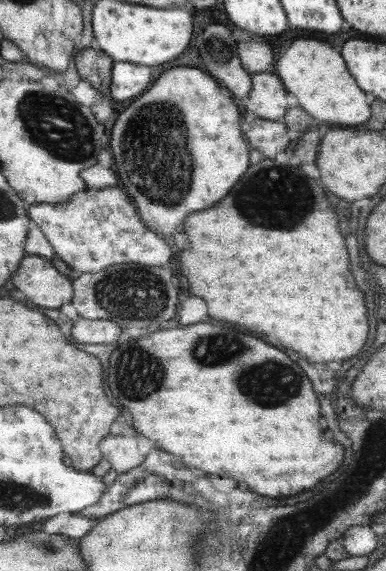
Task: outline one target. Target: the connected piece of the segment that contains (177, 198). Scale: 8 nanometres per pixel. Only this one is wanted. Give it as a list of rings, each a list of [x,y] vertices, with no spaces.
[[[177,66],[155,80],[155,86],[125,108],[111,130],[111,154],[119,185],[138,207],[143,223],[155,234],[171,234],[191,212],[211,208],[213,202],[229,193],[231,186],[250,166],[246,132],[243,130],[243,103],[221,86],[207,70]]]

